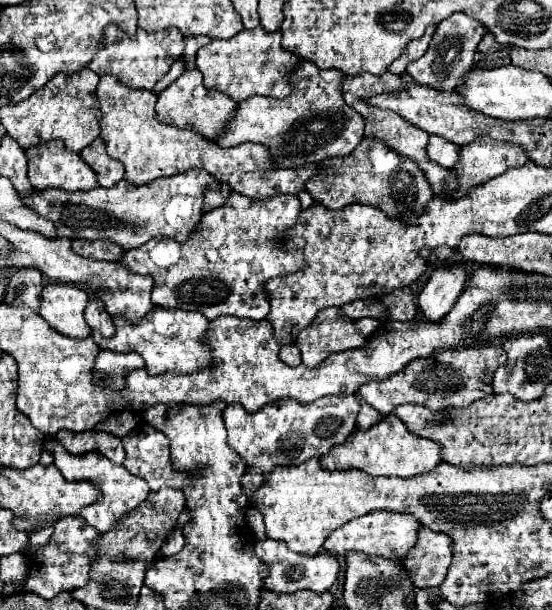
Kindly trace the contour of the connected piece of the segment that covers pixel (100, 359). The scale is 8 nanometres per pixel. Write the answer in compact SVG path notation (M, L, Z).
M99 351L93 371L95 371L95 381L101 379L101 375L109 377L115 389L121 389L123 379L127 373L135 369L143 369L143 359L137 353L113 353L113 351Z

